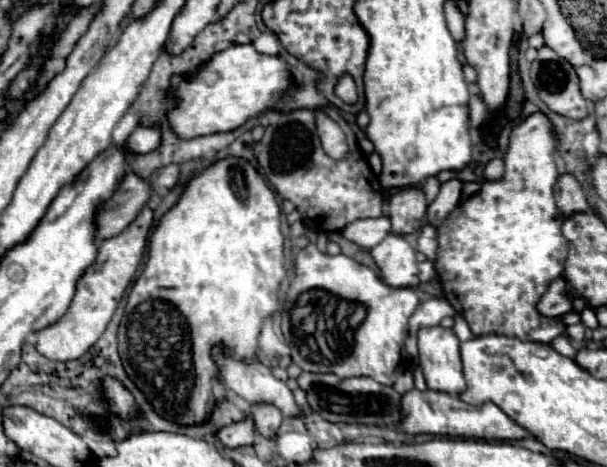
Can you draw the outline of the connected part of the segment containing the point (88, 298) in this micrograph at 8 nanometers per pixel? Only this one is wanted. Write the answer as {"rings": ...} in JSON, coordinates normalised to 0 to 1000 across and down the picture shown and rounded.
{"rings":[[[239,441],[229,454],[229,463],[196,505],[163,518],[160,552],[130,595],[114,664],[91,694],[61,711],[58,745],[64,758],[71,758],[81,771],[124,771],[137,762],[163,728],[236,552],[236,531],[249,475],[252,475],[252,454],[249,445]]]}

